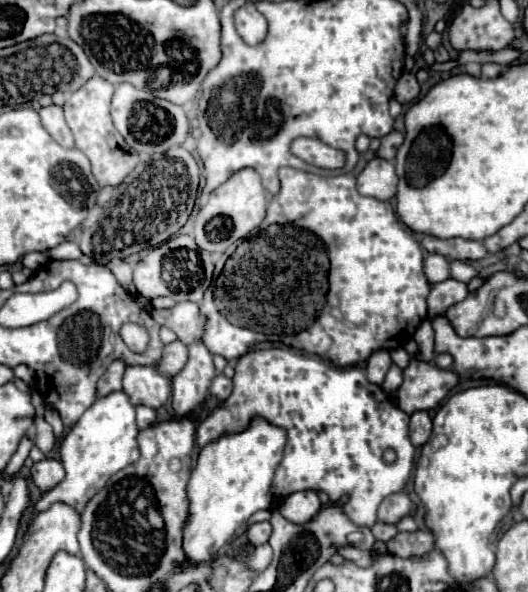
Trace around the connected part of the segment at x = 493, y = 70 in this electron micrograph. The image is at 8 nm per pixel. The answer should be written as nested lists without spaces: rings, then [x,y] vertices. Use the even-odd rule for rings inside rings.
[[[483,63],[483,65],[481,65],[481,75],[483,75],[483,77],[489,77],[489,79],[501,77],[503,71],[505,71],[505,67],[499,65],[499,63]]]

